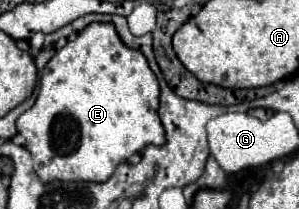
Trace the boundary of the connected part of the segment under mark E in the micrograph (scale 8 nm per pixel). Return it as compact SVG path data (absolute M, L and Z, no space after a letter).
M91 23L87 25L79 35L77 39L69 41L43 69L41 73L41 81L39 81L39 95L37 95L37 101L35 105L25 111L19 119L17 119L17 131L25 137L25 147L31 151L33 155L33 161L35 161L35 171L39 175L39 179L43 183L49 183L49 181L95 181L95 183L101 183L101 181L107 181L115 167L123 161L127 161L131 155L137 153L137 149L143 149L147 145L163 145L165 143L165 129L159 121L159 115L157 115L157 107L159 107L159 83L157 83L157 77L155 73L149 69L147 65L147 59L143 57L141 51L135 51L135 49L129 49L127 45L123 45L123 41L119 39L115 27L111 23Z

